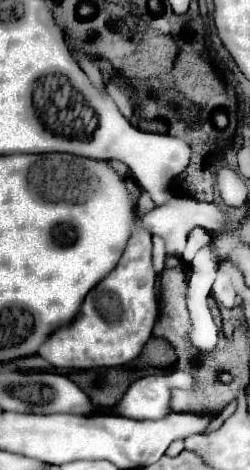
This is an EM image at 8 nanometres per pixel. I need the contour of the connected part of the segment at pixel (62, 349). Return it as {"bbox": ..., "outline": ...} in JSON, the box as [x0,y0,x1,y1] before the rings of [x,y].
{"bbox":[38,230,158,368],"outline":[[[136,230],[130,238],[122,260],[96,288],[90,290],[82,304],[82,316],[58,328],[40,348],[38,354],[54,368],[100,368],[122,366],[138,358],[148,342],[158,318],[158,284],[152,266],[152,236]]]}

